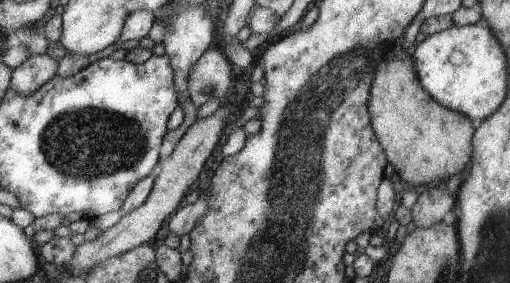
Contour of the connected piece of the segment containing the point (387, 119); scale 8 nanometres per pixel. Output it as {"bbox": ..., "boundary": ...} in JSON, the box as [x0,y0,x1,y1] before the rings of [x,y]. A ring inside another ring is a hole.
{"bbox":[367,42,477,189],"boundary":[[[401,42],[394,43],[377,65],[370,95],[367,108],[371,117],[371,126],[387,157],[389,172],[395,172],[410,189],[445,186],[452,175],[464,173],[468,169],[473,149],[472,138],[477,123],[464,114],[441,106],[429,93],[426,93],[418,81],[413,57],[403,49]]]}

